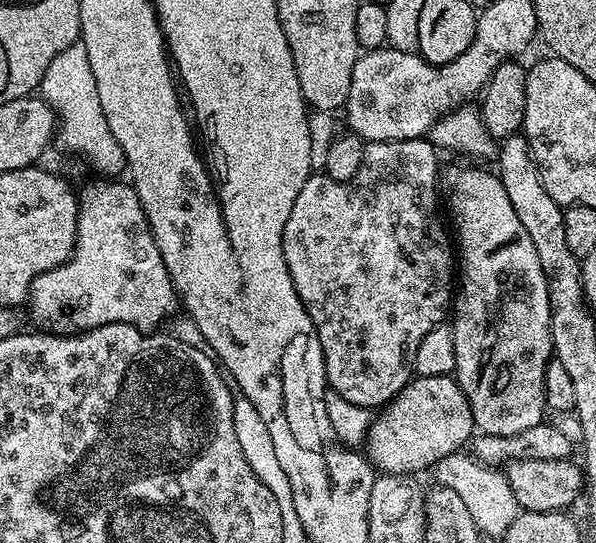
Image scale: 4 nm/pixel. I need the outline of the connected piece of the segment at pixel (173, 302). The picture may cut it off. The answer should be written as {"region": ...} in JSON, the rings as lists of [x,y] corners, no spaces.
{"region":[[[110,177],[95,180],[95,183],[77,192],[78,232],[74,238],[74,252],[56,269],[40,273],[40,277],[30,283],[30,315],[42,326],[39,328],[64,335],[91,331],[93,327],[109,323],[127,323],[143,329],[157,328],[154,327],[157,323],[164,322],[166,318],[169,320],[175,314],[173,311],[179,310],[180,300],[164,265],[164,257],[160,257],[160,249],[156,249],[140,197],[129,182],[118,183],[122,181]]]}

